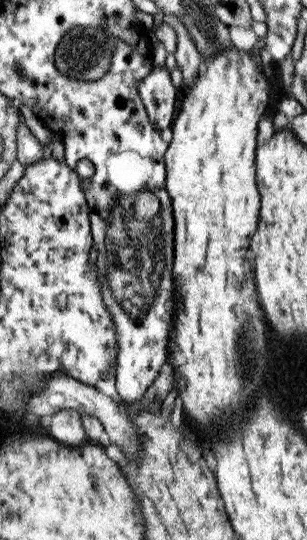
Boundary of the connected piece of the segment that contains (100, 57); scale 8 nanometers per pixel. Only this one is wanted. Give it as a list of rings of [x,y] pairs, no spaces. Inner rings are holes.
[[[97,27],[68,30],[56,46],[54,63],[61,74],[75,80],[97,80],[109,70],[116,44]]]

